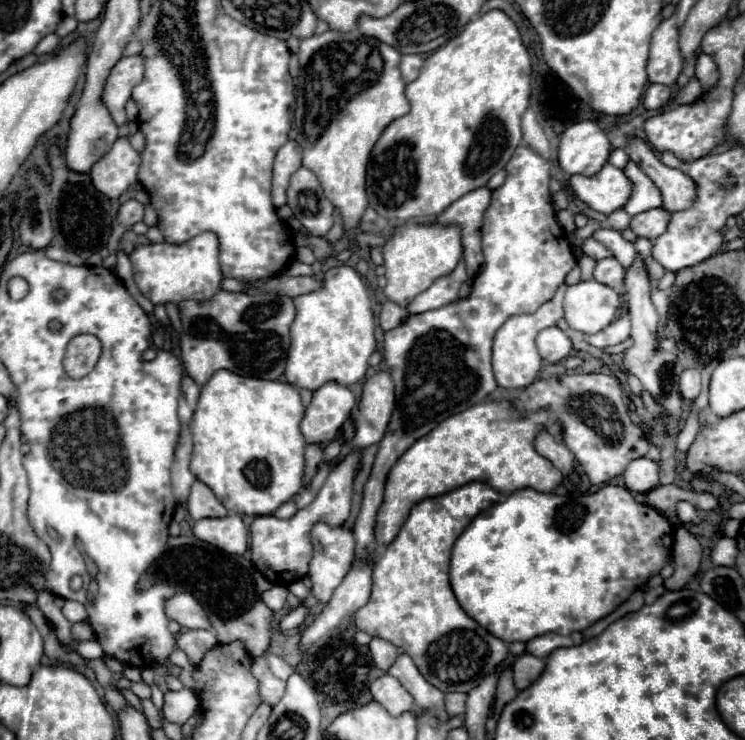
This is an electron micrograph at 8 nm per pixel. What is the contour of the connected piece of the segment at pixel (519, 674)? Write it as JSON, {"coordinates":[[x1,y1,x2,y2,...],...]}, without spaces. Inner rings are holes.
{"coordinates":[[520,655,514,665,512,665,512,673,514,673,514,685,516,689,526,689,530,687,538,677,540,673,544,671,544,661,534,657,534,655]]}

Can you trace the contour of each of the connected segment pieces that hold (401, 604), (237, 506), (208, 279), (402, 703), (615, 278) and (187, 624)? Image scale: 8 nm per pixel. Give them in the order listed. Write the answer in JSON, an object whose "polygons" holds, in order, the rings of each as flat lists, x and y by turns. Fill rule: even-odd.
{"polygons":[[[474,481,414,505,398,537,384,549,374,565,370,601,354,615,354,623,360,631,402,647,414,659,426,681,442,693,470,691,508,657,506,643,464,613,448,581,454,541,480,511,486,511,500,499,502,495,490,485]],[[218,371,202,387,198,407,192,417,190,427,194,439,194,453,190,469,202,483,212,489,212,493,222,501,228,513,272,515,282,503,290,501,302,489,306,447,300,431,302,417,304,405,294,385,283,381,240,377,230,371]],[[202,233,182,245,148,243,130,253,134,277,140,291,154,303,180,303,184,299,206,301,220,291,222,271,218,261,218,239,214,233]],[[384,673,382,677,378,677,372,685,370,685,372,697,392,715,400,715,404,711,414,711,414,699,410,697,410,693,404,689,404,685,390,677,388,673]],[[608,257,608,259,602,259,602,261,596,263,596,269,594,269,594,279,596,281,616,289,624,283,624,277,626,277,626,271,614,257]],[[176,593,166,601,166,617,178,621,184,629,208,629,210,621,204,609,190,597,190,593]]]}

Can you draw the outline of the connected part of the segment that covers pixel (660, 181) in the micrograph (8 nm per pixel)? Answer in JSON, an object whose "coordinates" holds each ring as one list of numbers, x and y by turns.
{"coordinates":[[630,139,630,159,636,161,660,189,664,209,674,213,688,209,696,201,694,181,680,169,666,167,642,139]]}

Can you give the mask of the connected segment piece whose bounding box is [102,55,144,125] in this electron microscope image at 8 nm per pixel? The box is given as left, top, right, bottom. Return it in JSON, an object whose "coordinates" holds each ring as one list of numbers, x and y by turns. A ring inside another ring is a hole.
{"coordinates":[[140,55,122,57,112,67,102,99,108,111,112,113,116,125,124,125,128,122,124,105,130,99,132,89,142,81,142,77,144,77,144,61]]}

